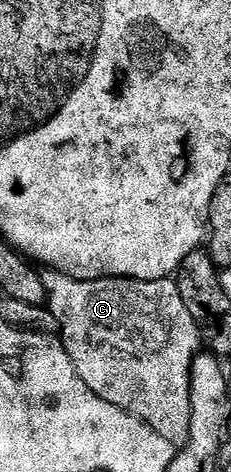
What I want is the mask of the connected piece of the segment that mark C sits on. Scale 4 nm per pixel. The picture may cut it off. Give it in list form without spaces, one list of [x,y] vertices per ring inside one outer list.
[[[45,268],[42,276],[48,291],[48,310],[60,318],[60,332],[66,351],[82,375],[82,383],[106,403],[114,403],[131,417],[145,421],[162,439],[183,446],[190,435],[190,385],[198,354],[202,349],[201,329],[182,299],[175,280],[163,277],[147,281],[129,277],[107,277],[97,281],[74,279],[57,269]]]

